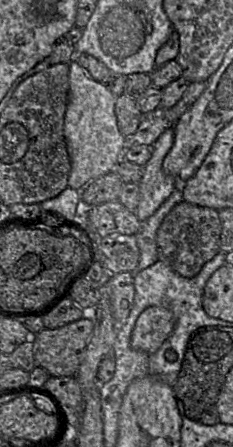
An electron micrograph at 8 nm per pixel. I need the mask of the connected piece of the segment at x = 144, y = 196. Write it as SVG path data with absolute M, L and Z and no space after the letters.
M174 126L166 129L153 145L150 160L145 164L144 173L138 183L140 189L140 201L135 211L140 221L145 221L161 204L171 195L174 189L180 189L181 182L167 175L163 170L163 161L170 151L174 140Z

